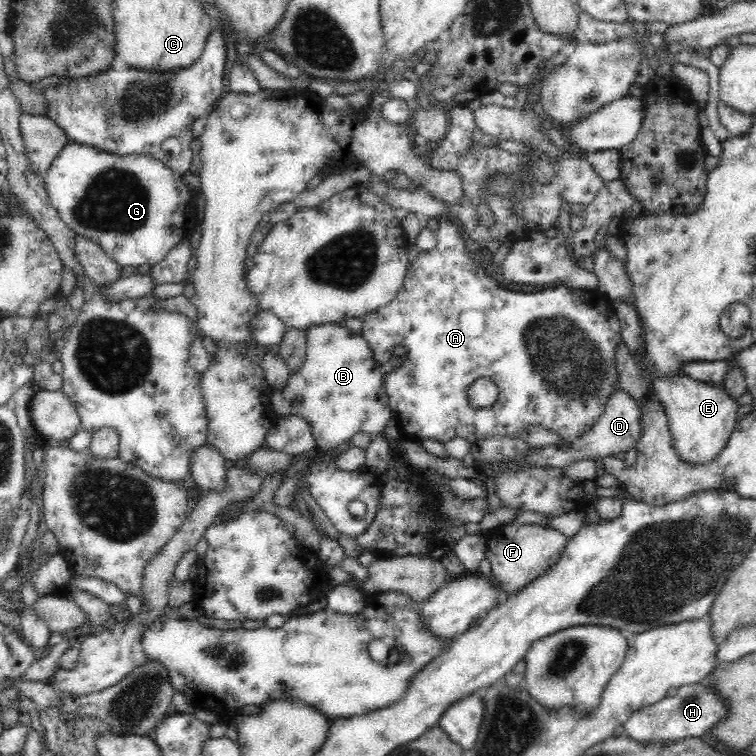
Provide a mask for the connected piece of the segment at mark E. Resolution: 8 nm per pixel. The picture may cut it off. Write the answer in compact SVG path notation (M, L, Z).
M684 374L656 378L650 386L666 411L677 456L694 467L714 460L723 451L736 426L736 412L740 407L737 399L732 398L722 384L692 380L692 377Z

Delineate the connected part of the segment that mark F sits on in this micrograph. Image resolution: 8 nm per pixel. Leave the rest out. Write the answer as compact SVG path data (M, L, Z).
M509 525L490 530L484 536L487 542L485 556L491 564L492 578L499 583L505 596L514 595L530 584L560 558L566 546L566 536L548 526Z

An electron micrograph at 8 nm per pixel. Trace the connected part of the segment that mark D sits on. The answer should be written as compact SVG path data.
M616 389L606 403L604 412L599 419L579 438L570 444L544 445L534 450L523 464L538 466L556 466L558 468L574 464L579 460L604 459L608 456L621 457L622 454L635 448L640 438L640 405L622 389Z

